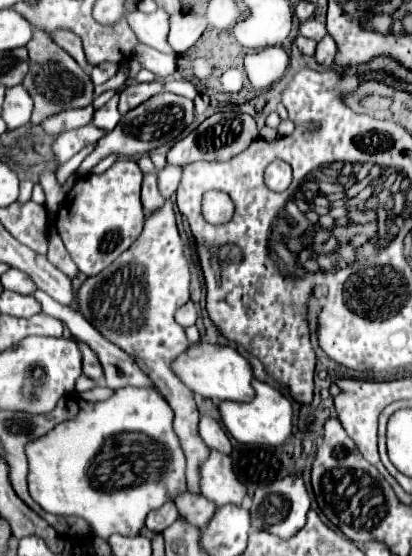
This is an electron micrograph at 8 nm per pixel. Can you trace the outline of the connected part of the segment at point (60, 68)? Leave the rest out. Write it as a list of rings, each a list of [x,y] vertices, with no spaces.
[[[34,29],[34,35],[26,43],[26,49],[30,55],[30,65],[22,85],[34,101],[30,125],[40,125],[50,115],[56,115],[70,107],[88,107],[94,101],[94,85],[90,75],[62,47],[56,45],[46,31]]]

